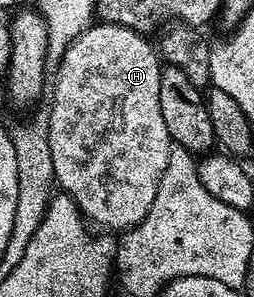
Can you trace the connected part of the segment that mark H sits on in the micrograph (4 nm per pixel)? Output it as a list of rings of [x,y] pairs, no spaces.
[[[94,23],[90,25],[79,39],[75,39],[67,47],[60,61],[56,62],[57,78],[53,81],[53,102],[49,105],[49,121],[47,120],[47,132],[49,135],[49,154],[53,164],[53,175],[56,184],[74,201],[81,211],[86,222],[98,225],[98,230],[124,231],[132,229],[151,211],[151,203],[155,201],[155,195],[159,189],[159,183],[163,179],[163,171],[167,171],[167,155],[169,154],[170,139],[167,131],[167,123],[163,123],[163,111],[159,111],[159,75],[163,68],[162,58],[148,36],[144,33],[137,33],[122,25],[107,25]]]

